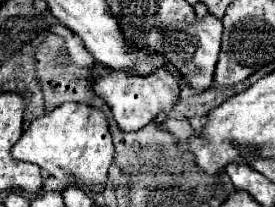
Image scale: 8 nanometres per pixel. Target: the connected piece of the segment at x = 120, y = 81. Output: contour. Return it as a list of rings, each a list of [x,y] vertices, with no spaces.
[[[100,63],[90,67],[90,83],[94,93],[106,101],[110,107],[116,125],[124,133],[138,131],[152,123],[160,113],[170,113],[176,103],[180,101],[180,83],[172,77],[168,67],[160,67],[150,75],[128,75],[128,71],[116,71],[116,69],[104,69]]]

